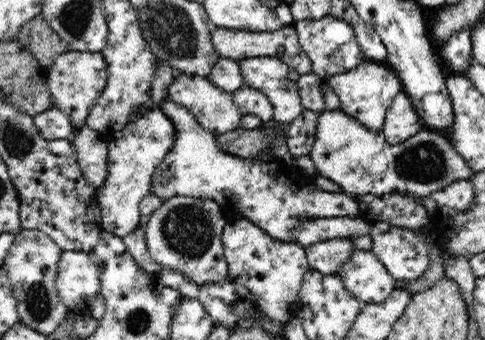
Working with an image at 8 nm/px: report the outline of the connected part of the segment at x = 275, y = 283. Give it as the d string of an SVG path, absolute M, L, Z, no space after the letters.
M247 219L229 220L224 227L223 251L229 267L229 280L240 282L259 295L260 308L273 320L286 323L291 318L291 304L301 290L303 277L309 270L305 249L294 241L273 240L265 230Z

